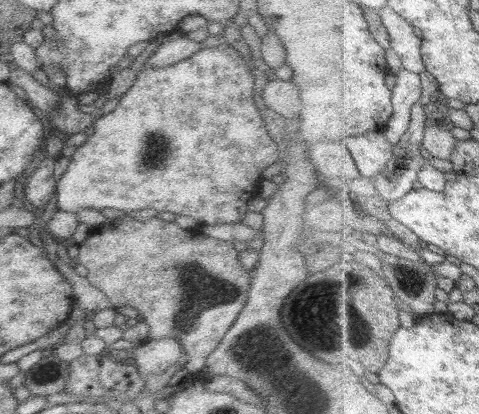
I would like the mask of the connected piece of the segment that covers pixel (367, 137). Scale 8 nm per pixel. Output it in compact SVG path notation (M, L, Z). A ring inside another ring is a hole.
M367 132L363 136L351 138L349 146L354 161L365 176L377 176L394 155L393 143L387 140L385 134L379 132Z

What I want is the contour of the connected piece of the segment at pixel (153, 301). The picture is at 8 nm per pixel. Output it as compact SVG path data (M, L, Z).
M128 214L122 218L108 219L108 223L109 221L112 225L107 225L107 222L103 222L101 226L91 228L92 237L87 237L83 244L78 245L78 262L87 269L87 280L91 286L94 286L97 290L101 290L101 292L107 296L111 307L125 307L136 314L143 314L143 320L148 326L148 340L159 340L163 338L177 339L177 341L181 343L183 356L185 356L183 368L185 368L189 374L200 372L205 366L207 355L220 343L223 334L225 334L225 331L233 324L239 311L244 307L250 285L249 270L243 268L241 262L239 262L238 252L233 248L232 243L205 236L199 233L197 229L181 230L179 226L175 226L173 221L163 221L157 217L147 219L147 221L137 221L129 217Z

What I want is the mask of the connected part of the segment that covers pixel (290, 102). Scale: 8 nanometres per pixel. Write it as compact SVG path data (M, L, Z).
M270 80L261 92L261 98L268 109L285 118L297 116L301 102L299 102L295 84L283 82L283 80Z

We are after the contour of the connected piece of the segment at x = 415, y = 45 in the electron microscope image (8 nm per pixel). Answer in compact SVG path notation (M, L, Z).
M395 10L381 12L381 18L390 34L391 49L399 56L397 68L416 74L425 72L421 52L422 38L415 34L413 25L403 20Z

